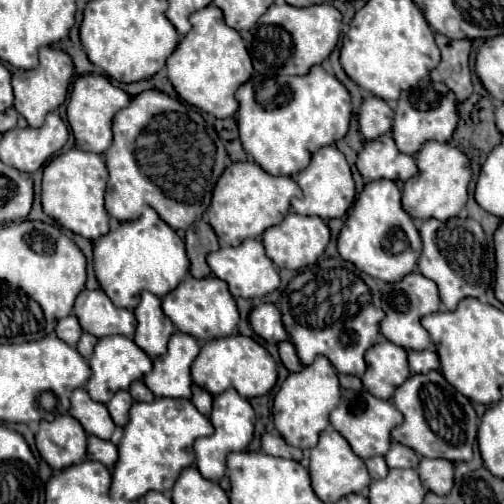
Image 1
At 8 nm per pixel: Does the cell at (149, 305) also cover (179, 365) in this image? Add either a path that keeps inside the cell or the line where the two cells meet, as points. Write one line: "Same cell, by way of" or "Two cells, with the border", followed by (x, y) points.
Two cells, with the border (152, 358), (163, 356), (167, 352), (168, 342), (170, 341), (171, 335), (174, 332), (176, 332), (176, 330)

